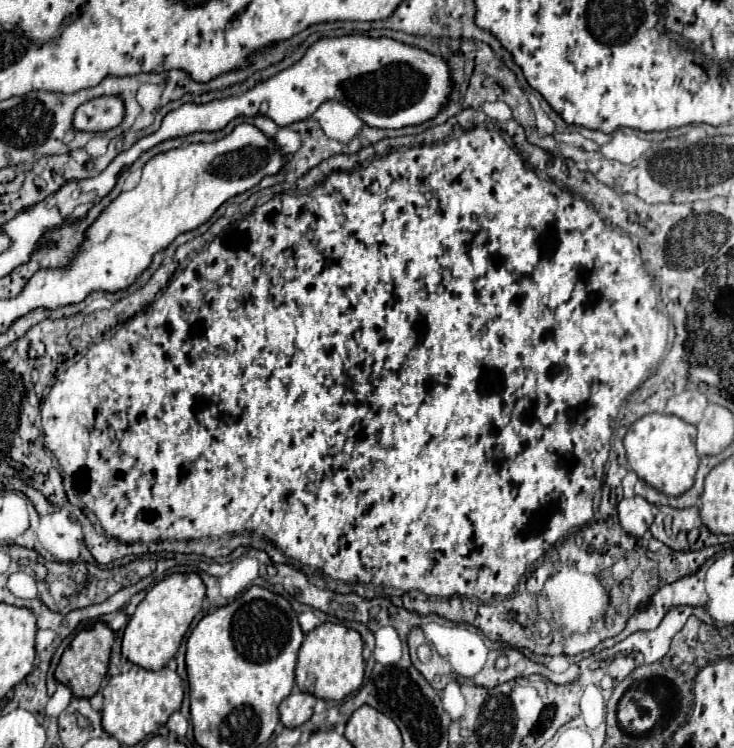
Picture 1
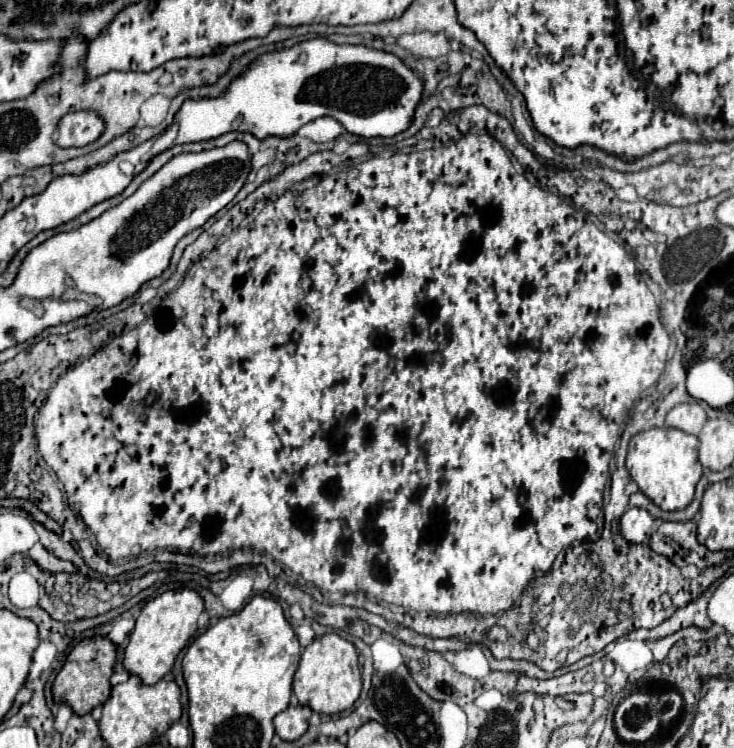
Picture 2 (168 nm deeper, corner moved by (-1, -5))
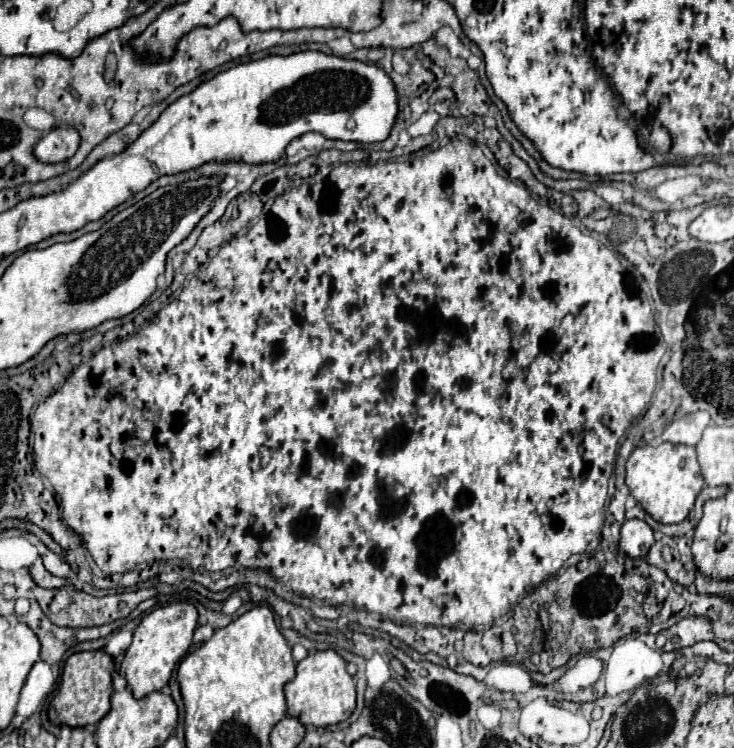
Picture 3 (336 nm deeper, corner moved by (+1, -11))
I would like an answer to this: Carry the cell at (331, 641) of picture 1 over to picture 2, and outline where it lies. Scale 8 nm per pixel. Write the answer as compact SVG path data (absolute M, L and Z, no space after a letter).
M324 634L314 638L310 646L304 648L300 666L294 674L292 690L298 698L300 706L308 706L318 714L340 714L350 710L354 702L360 698L362 678L358 666L358 652L352 642L344 640L338 634Z

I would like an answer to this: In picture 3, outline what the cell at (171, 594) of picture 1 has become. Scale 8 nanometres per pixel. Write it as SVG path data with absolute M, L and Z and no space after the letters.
M174 602L168 606L154 608L140 620L140 624L134 630L134 640L126 650L120 666L120 674L126 678L128 688L136 698L162 690L168 684L174 666L184 658L184 654L192 644L196 626L198 626L198 610L190 602Z

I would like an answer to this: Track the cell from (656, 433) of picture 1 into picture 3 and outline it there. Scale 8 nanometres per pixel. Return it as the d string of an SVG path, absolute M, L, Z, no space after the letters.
M646 444L636 448L626 462L626 486L636 502L658 522L678 524L682 522L700 494L704 480L696 462L696 450L686 444Z

